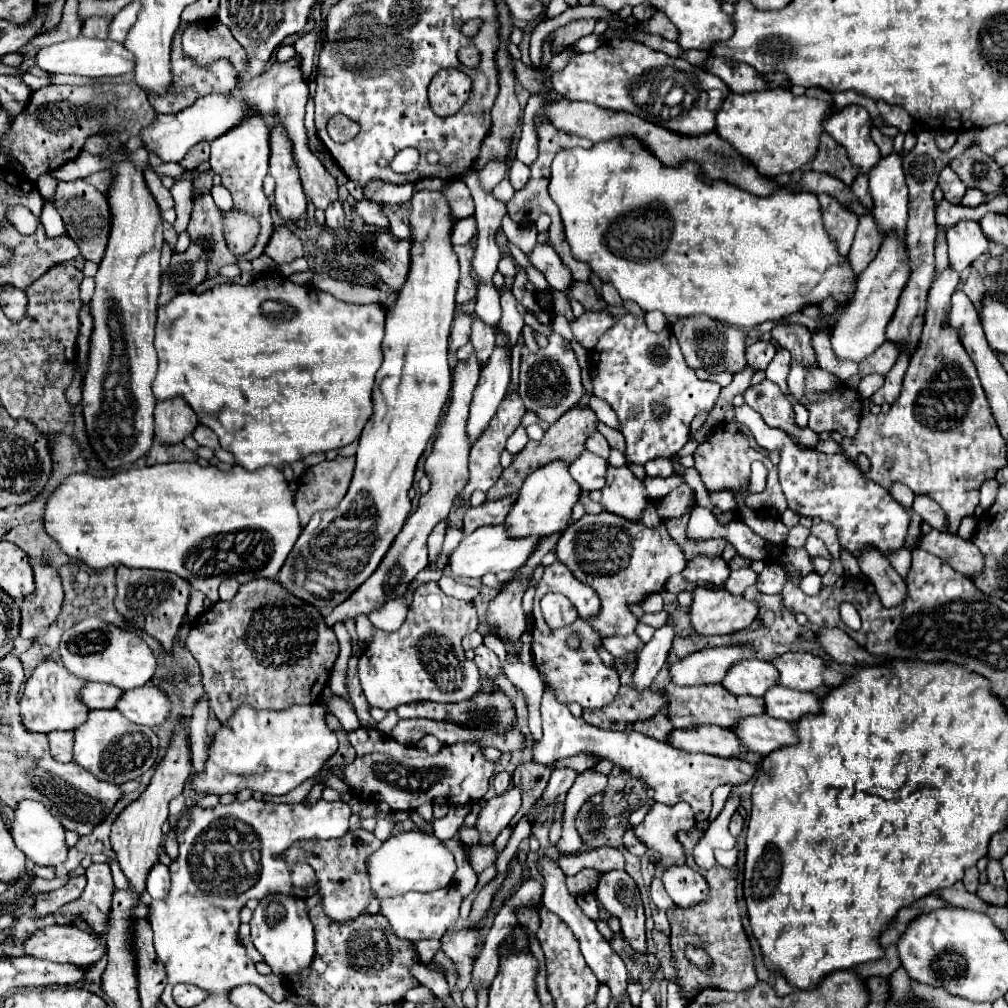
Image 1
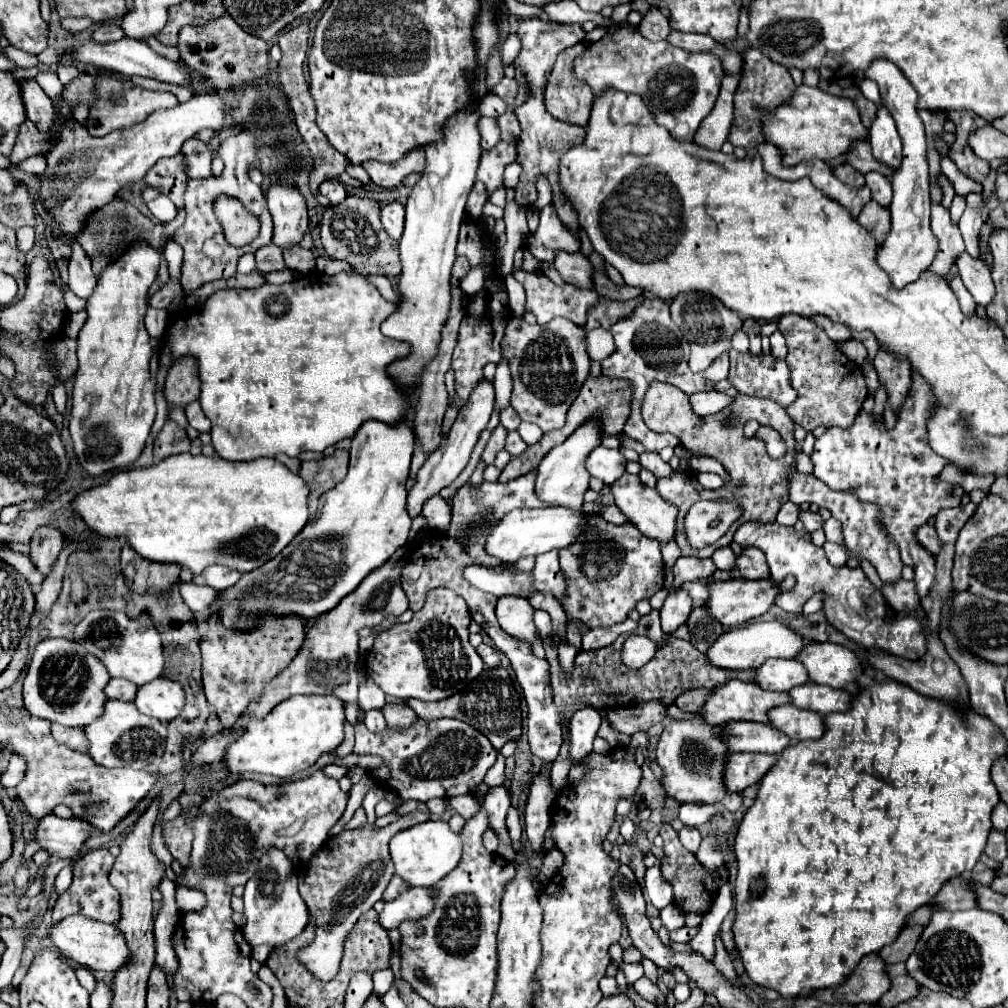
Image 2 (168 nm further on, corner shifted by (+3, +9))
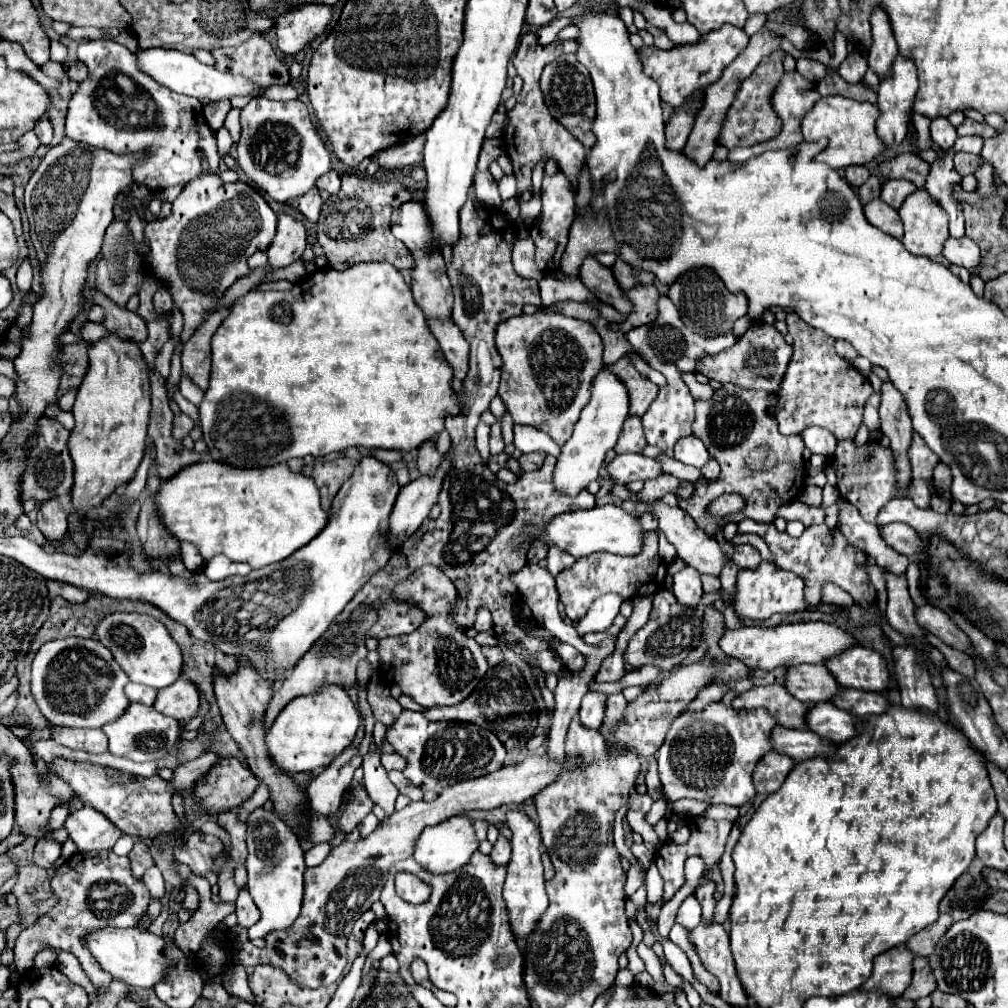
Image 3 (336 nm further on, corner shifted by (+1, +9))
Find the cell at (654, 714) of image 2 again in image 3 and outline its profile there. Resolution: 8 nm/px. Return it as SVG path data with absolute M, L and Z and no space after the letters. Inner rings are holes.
M715 683L707 685L707 689L703 689L703 693L699 693L699 697L695 701L691 701L691 705L687 705L687 711L701 711L705 705L709 705L713 701L721 701L725 691L727 691L725 687L719 687Z

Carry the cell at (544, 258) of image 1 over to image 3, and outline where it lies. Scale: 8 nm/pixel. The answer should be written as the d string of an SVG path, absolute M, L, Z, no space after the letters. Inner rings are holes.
M587 257L579 267L579 279L583 285L595 293L595 297L621 313L631 311L631 303L623 299L623 291L619 289L609 267L603 267L595 257Z

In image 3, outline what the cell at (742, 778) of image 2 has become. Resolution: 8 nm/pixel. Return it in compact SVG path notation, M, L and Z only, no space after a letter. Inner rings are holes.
M769 751L759 759L759 765L755 767L753 781L757 793L769 795L781 787L787 773L793 767L793 759L787 755L781 755L777 751Z

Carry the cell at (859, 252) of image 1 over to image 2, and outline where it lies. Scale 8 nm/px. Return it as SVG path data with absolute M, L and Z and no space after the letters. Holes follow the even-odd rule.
M869 201L865 205L865 209L859 213L857 221L869 229L871 233L875 233L877 241L883 243L885 237L889 235L889 229L891 229L891 213L887 207L881 207L877 201Z

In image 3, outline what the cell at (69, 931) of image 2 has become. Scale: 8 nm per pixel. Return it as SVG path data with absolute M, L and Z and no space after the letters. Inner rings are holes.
M129 927L129 929L97 929L85 937L85 945L95 957L95 961L113 975L133 987L155 987L155 983L163 977L165 967L171 963L163 955L163 937L151 935L147 929Z

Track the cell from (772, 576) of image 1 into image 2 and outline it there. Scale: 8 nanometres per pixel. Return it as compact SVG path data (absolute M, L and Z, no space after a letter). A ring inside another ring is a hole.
M745 547L737 557L737 569L745 579L765 579L769 577L769 567L765 555L757 547Z

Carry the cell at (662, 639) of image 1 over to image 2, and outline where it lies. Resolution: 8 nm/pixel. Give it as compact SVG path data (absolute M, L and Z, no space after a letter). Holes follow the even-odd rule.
M671 591L665 599L665 605L661 609L661 627L665 633L675 633L679 625L683 625L691 613L691 597L687 591Z

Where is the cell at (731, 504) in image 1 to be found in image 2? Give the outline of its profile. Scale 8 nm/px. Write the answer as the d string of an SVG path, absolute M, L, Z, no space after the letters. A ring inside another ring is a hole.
M699 473L697 481L705 487L705 489L719 489L723 485L723 479L717 473Z

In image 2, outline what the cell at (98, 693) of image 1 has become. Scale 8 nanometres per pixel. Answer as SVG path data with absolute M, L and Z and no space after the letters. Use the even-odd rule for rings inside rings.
M111 679L109 685L105 687L105 693L109 699L119 699L119 701L133 701L137 695L137 685L125 679Z

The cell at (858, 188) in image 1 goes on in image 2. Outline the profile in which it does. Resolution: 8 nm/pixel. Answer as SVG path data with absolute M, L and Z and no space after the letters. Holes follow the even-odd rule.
M877 171L867 173L867 175L865 175L865 179L867 179L867 185L869 185L869 189L871 189L871 197L873 197L879 205L889 207L891 197L893 197L891 179L889 179L889 177L885 177L885 175L881 175L881 173L877 173Z

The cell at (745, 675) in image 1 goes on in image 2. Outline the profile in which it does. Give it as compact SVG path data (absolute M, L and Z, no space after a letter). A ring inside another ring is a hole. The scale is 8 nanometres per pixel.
M771 659L755 669L755 683L767 691L781 691L789 693L797 685L809 683L809 673L805 665L797 659Z

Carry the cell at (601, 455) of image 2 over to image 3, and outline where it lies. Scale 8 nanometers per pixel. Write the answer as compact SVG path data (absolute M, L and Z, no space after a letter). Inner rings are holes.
M623 453L615 455L613 461L607 463L607 475L611 475L617 483L631 483L637 479L651 479L663 473L661 465L655 459L643 457L641 453Z

